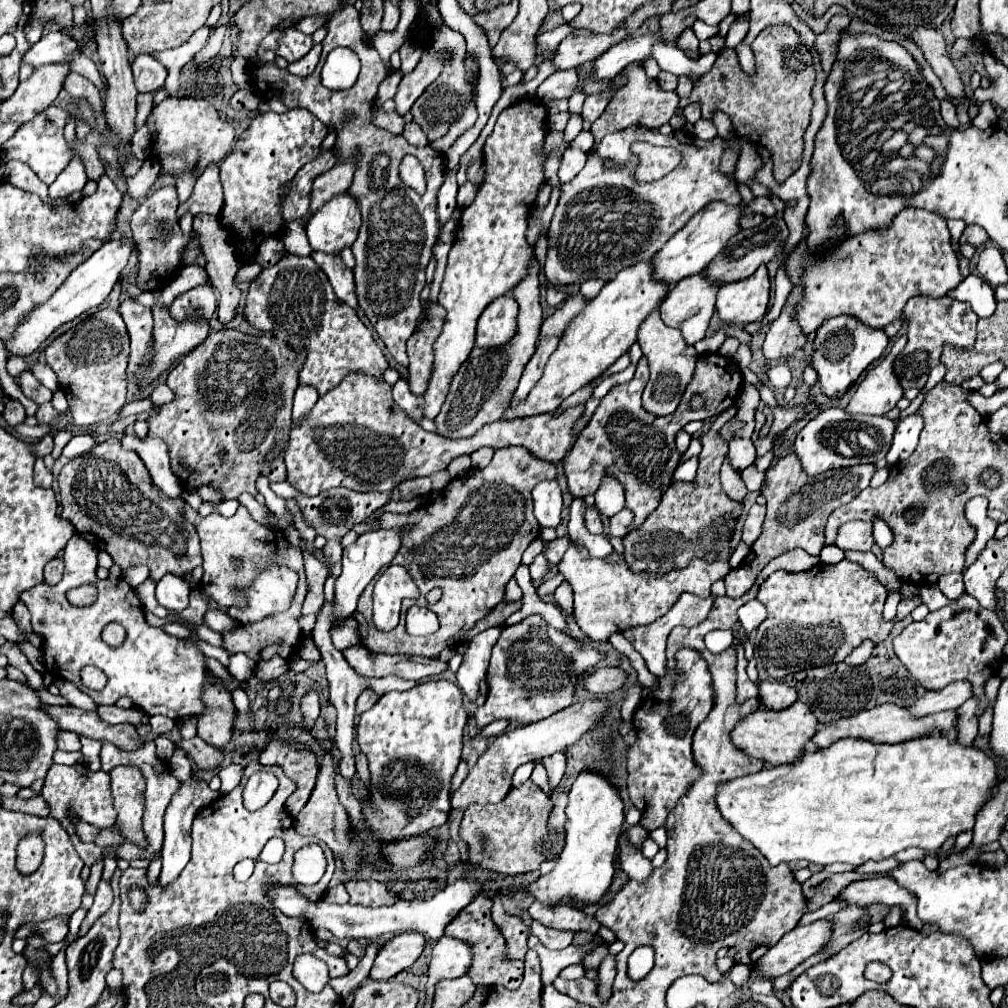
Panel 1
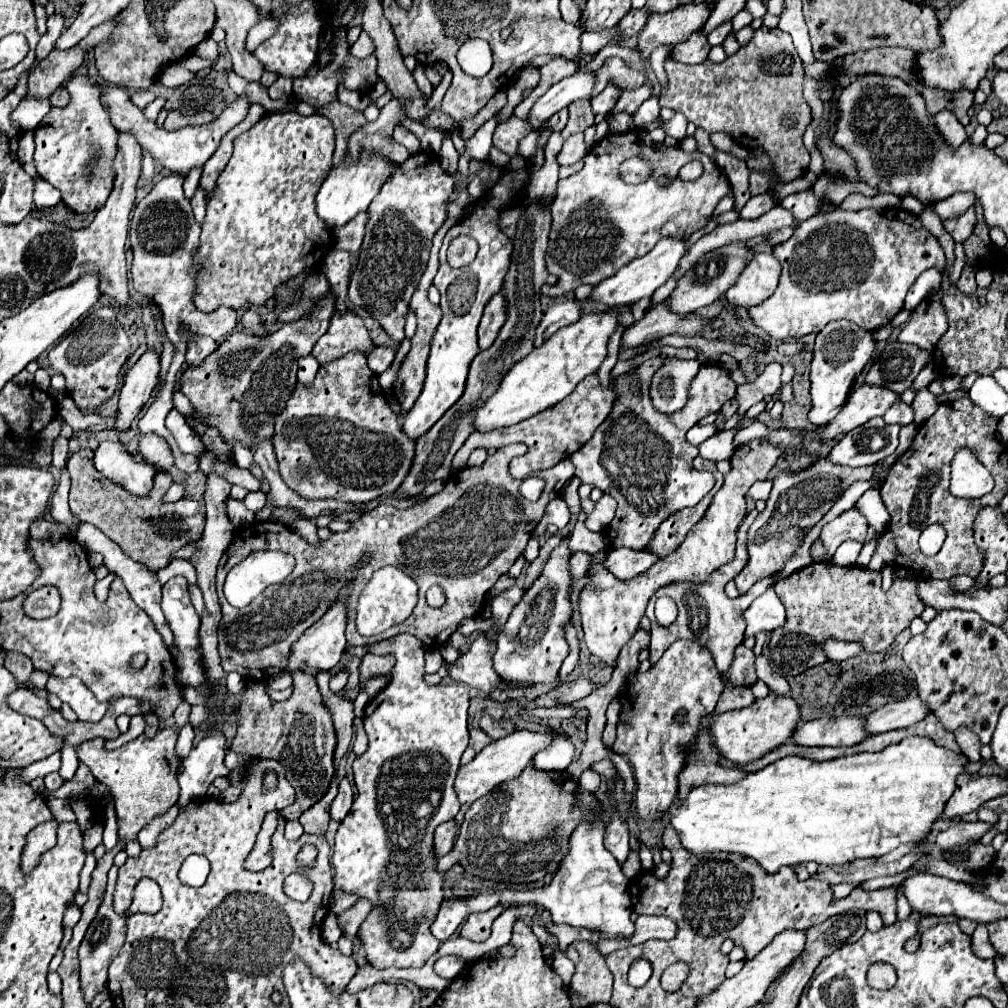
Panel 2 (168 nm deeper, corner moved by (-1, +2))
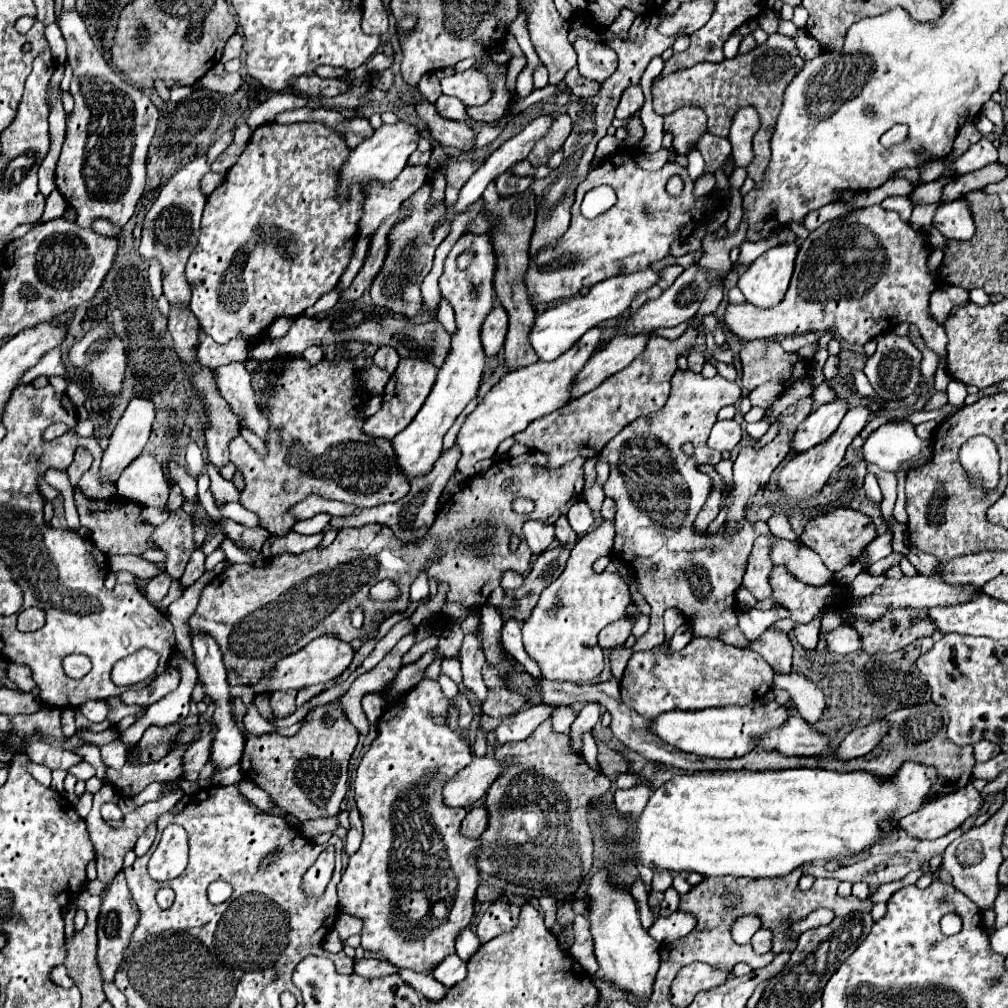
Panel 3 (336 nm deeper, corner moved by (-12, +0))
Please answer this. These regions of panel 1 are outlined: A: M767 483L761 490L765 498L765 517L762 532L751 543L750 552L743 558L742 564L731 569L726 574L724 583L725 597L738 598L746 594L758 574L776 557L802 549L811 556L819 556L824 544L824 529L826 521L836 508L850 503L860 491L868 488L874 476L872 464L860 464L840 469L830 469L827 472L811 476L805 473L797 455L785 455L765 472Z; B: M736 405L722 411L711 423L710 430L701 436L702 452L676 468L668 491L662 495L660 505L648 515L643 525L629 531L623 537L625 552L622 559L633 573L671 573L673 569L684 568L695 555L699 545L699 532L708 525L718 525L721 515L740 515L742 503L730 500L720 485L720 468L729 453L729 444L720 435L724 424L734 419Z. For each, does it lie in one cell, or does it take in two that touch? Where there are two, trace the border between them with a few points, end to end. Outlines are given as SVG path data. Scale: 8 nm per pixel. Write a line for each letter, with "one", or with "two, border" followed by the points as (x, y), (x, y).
A: one
B: two, border (699, 457), (698, 467), (692, 481), (675, 480), (673, 482)

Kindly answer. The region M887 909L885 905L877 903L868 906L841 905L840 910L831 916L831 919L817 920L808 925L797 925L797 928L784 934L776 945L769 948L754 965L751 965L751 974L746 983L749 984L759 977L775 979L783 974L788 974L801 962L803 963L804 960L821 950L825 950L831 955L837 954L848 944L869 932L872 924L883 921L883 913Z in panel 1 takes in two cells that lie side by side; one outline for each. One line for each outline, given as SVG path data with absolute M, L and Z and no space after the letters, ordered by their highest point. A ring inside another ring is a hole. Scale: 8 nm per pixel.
M882 904L868 906L841 905L840 910L831 916L832 934L823 950L834 955L869 932L869 927L883 921L887 907Z
M821 919L808 925L797 925L797 928L784 934L778 943L769 948L754 965L746 983L755 978L775 979L788 974L801 962L823 950L832 934L831 919Z

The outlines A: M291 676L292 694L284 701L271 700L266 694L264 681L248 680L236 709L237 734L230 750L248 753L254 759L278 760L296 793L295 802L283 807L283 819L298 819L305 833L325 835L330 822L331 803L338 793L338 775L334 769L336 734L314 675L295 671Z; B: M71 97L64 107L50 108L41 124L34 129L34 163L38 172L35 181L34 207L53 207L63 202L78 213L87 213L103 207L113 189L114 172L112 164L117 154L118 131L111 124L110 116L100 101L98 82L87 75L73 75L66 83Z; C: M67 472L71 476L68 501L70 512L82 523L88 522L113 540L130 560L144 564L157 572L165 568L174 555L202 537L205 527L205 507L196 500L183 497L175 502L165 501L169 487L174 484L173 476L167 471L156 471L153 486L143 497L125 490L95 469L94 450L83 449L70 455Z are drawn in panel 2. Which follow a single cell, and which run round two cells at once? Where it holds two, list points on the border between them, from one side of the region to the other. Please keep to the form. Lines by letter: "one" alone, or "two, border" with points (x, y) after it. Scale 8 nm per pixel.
A: two, border (335, 772), (323, 795), (311, 807), (305, 809), (298, 818)
B: two, border (38, 177), (40, 176), (51, 183), (60, 192), (62, 200)
C: one

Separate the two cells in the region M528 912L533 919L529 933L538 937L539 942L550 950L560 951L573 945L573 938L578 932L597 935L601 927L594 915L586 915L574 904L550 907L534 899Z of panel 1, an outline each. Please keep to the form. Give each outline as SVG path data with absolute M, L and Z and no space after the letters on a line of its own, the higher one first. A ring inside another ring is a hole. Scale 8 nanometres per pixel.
M534 899L530 905L529 916L533 921L540 922L553 930L570 931L572 933L588 932L597 935L601 925L594 915L586 915L581 908L575 908L574 904L547 906Z
M532 921L532 926L529 928L529 933L539 938L539 942L550 950L560 951L564 948L573 945L575 933L570 931L553 930L540 922Z

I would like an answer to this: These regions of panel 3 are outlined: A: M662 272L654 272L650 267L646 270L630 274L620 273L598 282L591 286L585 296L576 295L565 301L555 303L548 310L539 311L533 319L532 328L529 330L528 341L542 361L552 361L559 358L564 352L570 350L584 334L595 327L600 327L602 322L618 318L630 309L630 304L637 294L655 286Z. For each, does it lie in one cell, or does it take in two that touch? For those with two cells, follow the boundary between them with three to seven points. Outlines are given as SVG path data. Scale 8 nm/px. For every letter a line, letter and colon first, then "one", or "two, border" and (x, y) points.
A: one

